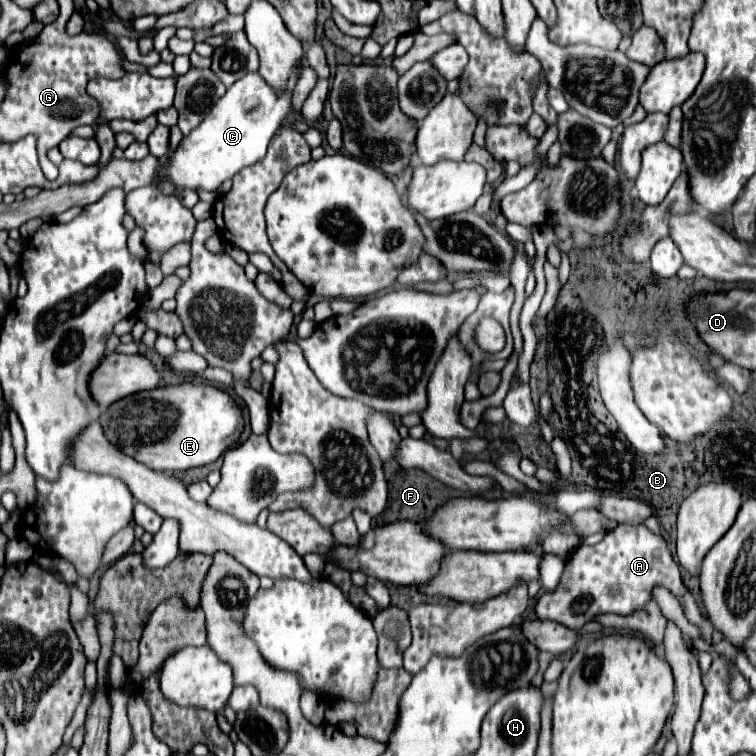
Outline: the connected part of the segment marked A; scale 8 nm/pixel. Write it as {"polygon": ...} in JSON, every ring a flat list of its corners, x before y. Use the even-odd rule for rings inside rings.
{"polygon":[[620,523,614,531,606,533,606,537,598,545,576,547,576,551,566,561,560,585,550,593,540,595,534,611,538,619,550,619,562,623,568,629,580,629,584,623,602,613,628,615,636,609,642,609,644,603,652,599,654,585,664,585,676,597,684,597,686,619,696,625,702,633,702,639,712,645,712,623,708,623,708,619,702,615,700,605,696,605,694,597,684,587,680,569,672,559,666,539,652,533,644,525]]}

